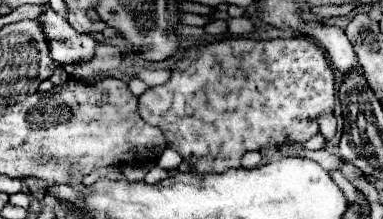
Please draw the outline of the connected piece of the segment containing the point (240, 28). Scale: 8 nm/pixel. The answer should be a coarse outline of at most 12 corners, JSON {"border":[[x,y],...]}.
{"border":[[246,17],[230,19],[230,35],[252,33],[252,21]]}

